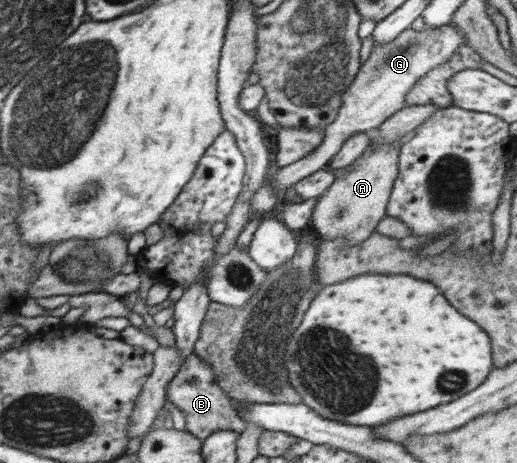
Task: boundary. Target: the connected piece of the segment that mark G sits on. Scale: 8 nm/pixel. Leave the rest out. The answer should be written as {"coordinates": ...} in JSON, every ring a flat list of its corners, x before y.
{"coordinates":[[450,23,441,27,423,25,421,31,409,27,389,43,375,45,349,86,349,91,345,91,337,117,323,130,324,139,320,145,300,160,280,167,271,177,276,179,273,187,277,199,282,199,286,189,295,186,300,179,321,170,321,167,330,161,347,139,357,133,375,131,391,114,405,107,405,95,413,85,429,73,429,70,444,65,463,41,464,34]]}

